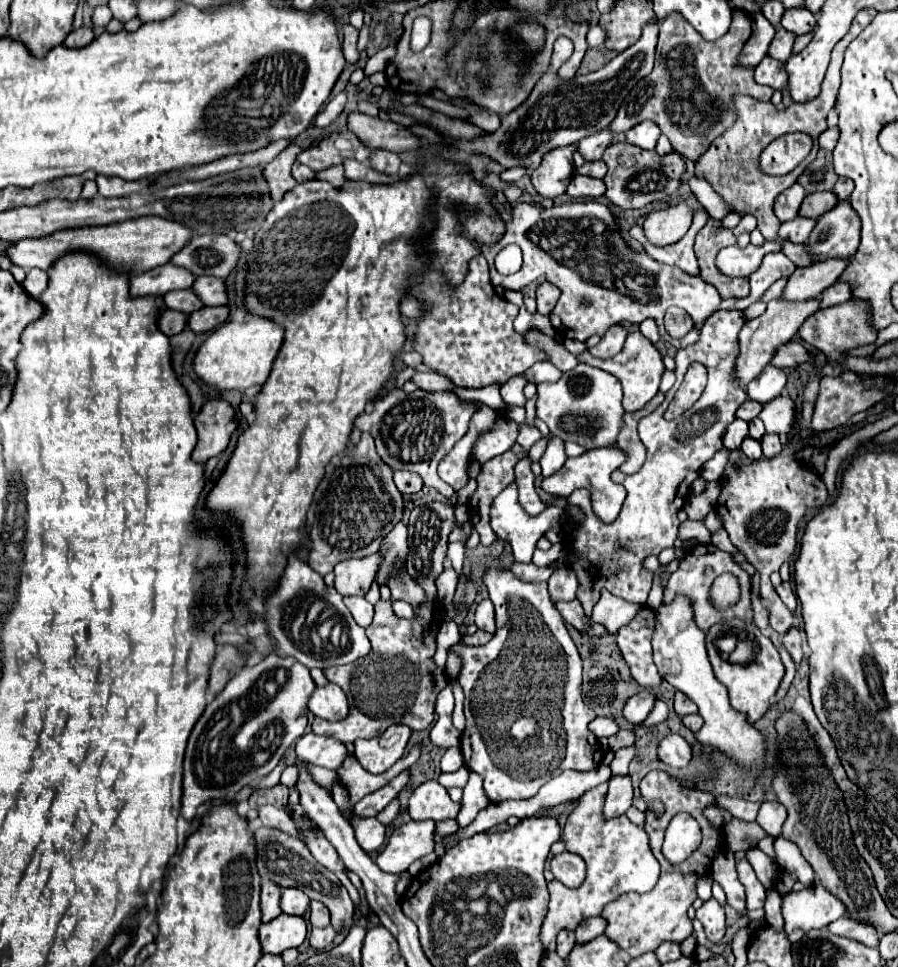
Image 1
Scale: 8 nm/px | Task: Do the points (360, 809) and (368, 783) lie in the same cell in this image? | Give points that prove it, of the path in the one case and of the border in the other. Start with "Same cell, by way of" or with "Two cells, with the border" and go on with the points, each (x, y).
Two cells, with the border (352, 807), (365, 796), (384, 788), (401, 772), (408, 771)

